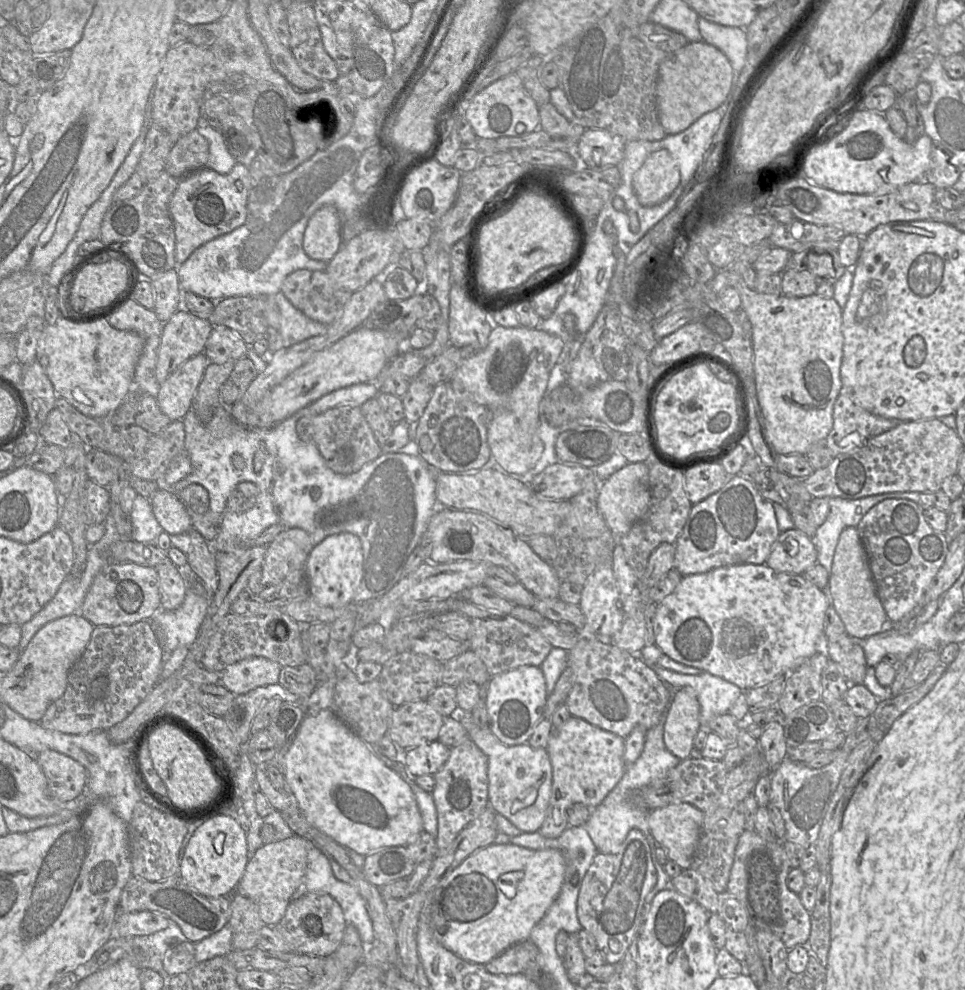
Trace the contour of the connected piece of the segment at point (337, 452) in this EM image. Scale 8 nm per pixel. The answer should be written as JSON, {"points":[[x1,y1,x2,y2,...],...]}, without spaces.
{"points":[[342,405,312,417,302,417,296,423,300,440,316,445,325,464,333,472,349,475,360,470,382,454,382,445,365,420,360,407]]}

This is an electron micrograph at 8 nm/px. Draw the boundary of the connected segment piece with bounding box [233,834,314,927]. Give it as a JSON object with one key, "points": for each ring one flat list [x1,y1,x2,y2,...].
{"points":[[296,834,284,840,262,845,249,860,233,893,238,893,255,902,259,908,259,916,265,925,276,926,284,917,293,893,303,882,307,854,313,846,309,840]]}

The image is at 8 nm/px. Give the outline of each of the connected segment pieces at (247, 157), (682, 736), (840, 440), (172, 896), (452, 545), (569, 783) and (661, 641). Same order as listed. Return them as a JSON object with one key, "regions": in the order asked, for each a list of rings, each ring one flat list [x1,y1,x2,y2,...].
{"regions":[[[201,115,196,129,209,143,209,158,207,167,220,174,231,172,237,162,249,166,255,156,255,151,251,148,244,156,233,157,226,145,224,138,219,130,212,128,207,122,205,115]],[[690,687,673,692,664,724,664,744,681,760,687,759,700,729,700,704]],[[842,385,842,391,834,403,833,426,825,440,834,456,851,453,901,422,872,414,856,405]],[[180,875,158,882,131,876,122,890,118,903,118,913,145,910,164,914,179,925,186,940,197,943,228,924,231,917,231,899,229,896,203,896,189,887]],[[437,502,437,509,429,519,425,538,432,545,432,552,429,558,431,563,443,564,459,560,470,560,484,562,487,564,500,565,513,573,519,583,533,593,536,598,558,598,561,581,557,577,550,563,541,559,529,546,525,538,515,534,508,526,502,522,502,526,489,521,485,517,477,514,465,513,461,510,441,507]],[[577,716,554,728,546,750,552,766,552,787,545,820,538,830,546,838,559,837,569,826,567,809,575,803,595,808,616,787,626,770,624,739]],[[765,563,725,565,711,569,705,573,683,576,675,590,657,604,653,625,655,645,661,649,663,654,674,661,699,668,710,674,721,677,738,686,742,692,747,692,762,684,771,682,777,676,782,675,785,672,795,671,816,652,825,651,828,639,823,635,824,619,829,605,830,598,828,598,827,594,814,584,808,582,800,574,776,572]]]}

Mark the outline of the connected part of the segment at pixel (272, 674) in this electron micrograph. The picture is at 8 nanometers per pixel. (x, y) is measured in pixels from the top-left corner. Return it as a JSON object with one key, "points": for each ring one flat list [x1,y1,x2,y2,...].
{"points":[[251,657,229,665,220,673,221,684,234,695,278,683,282,666,264,657]]}

